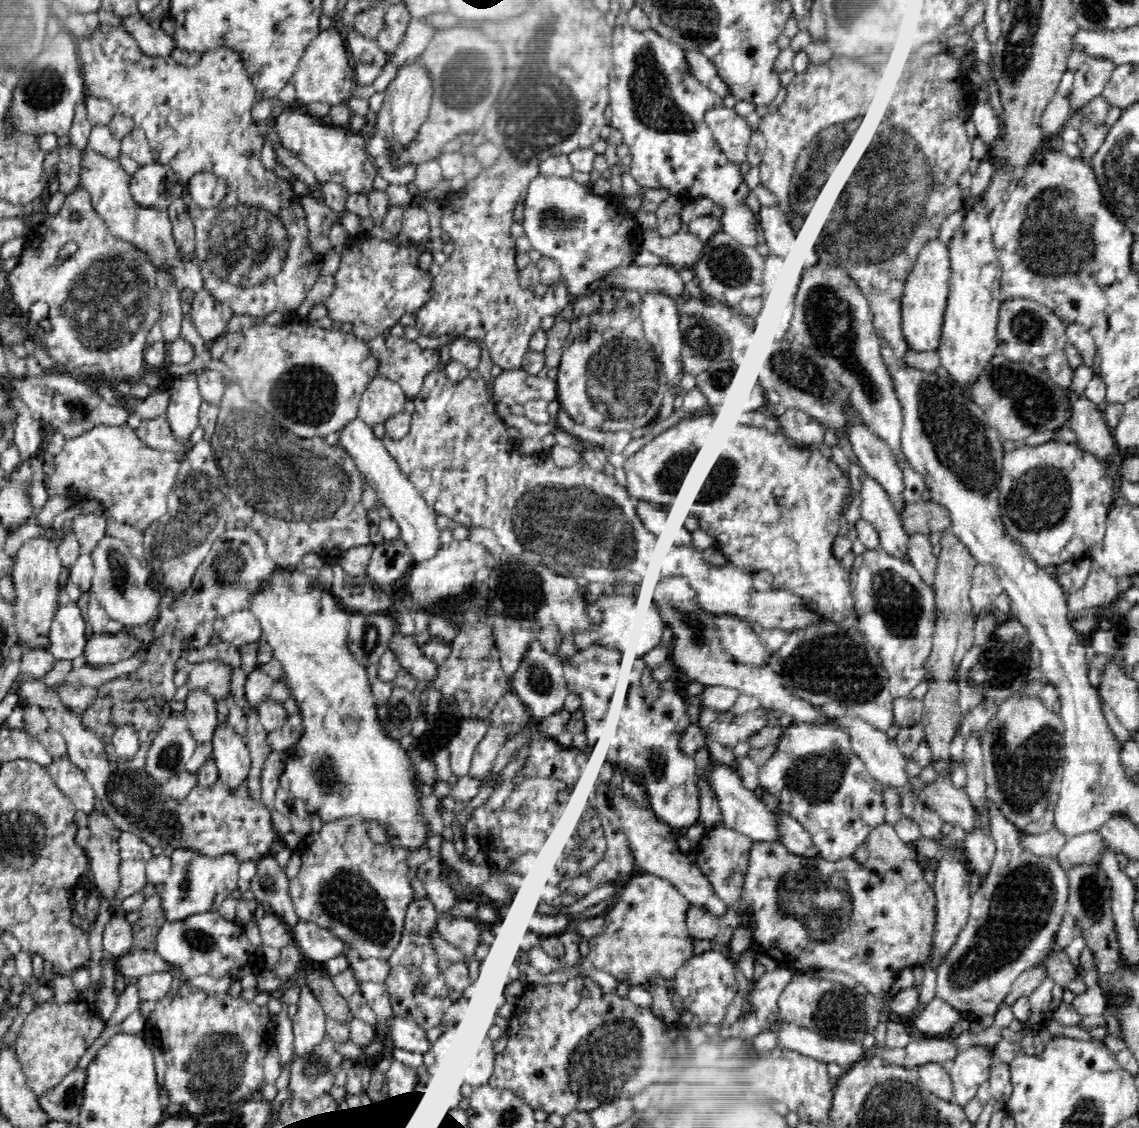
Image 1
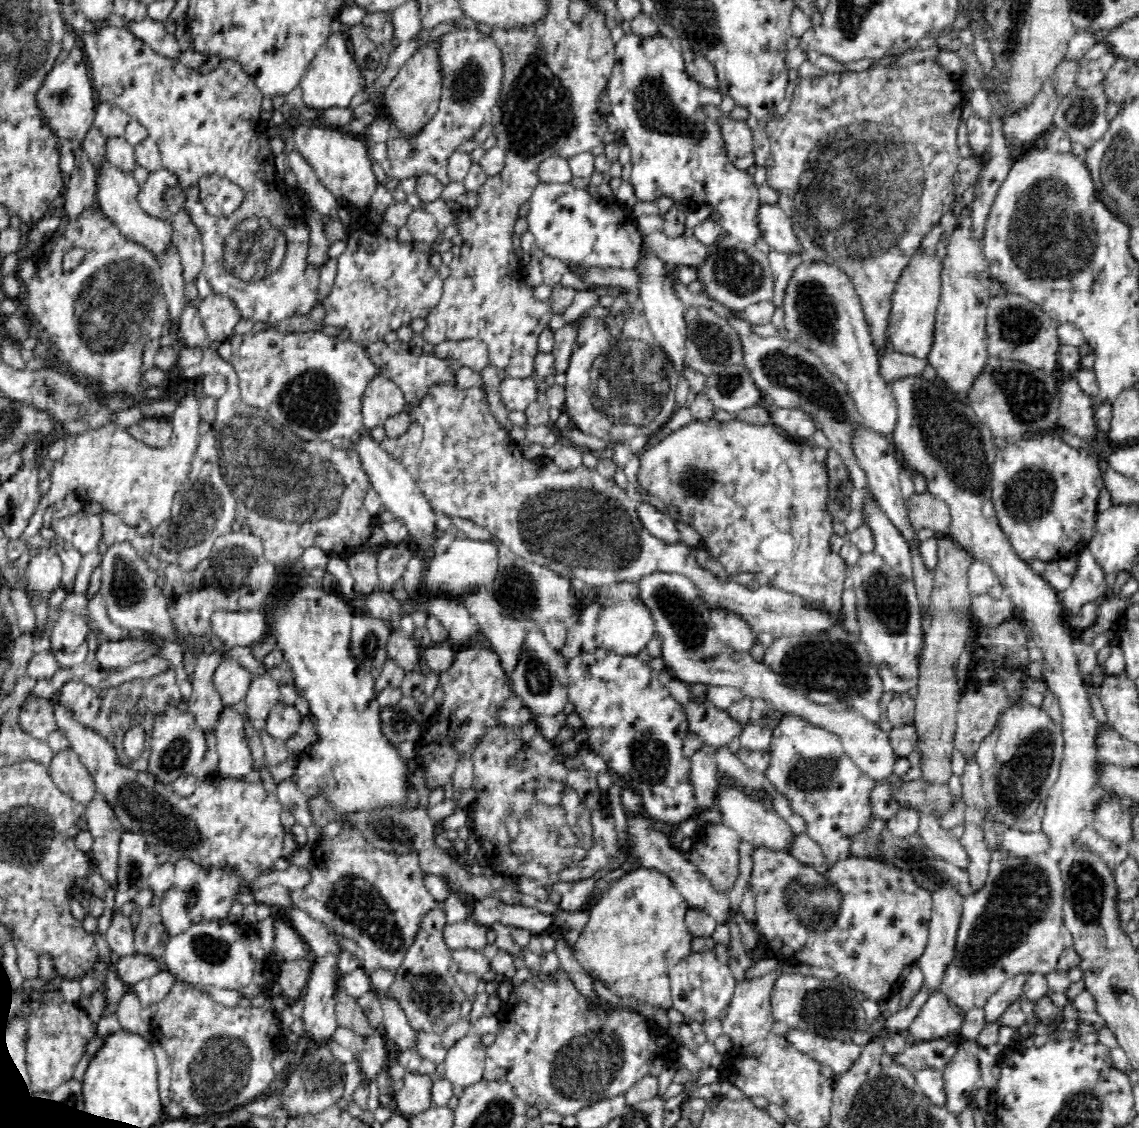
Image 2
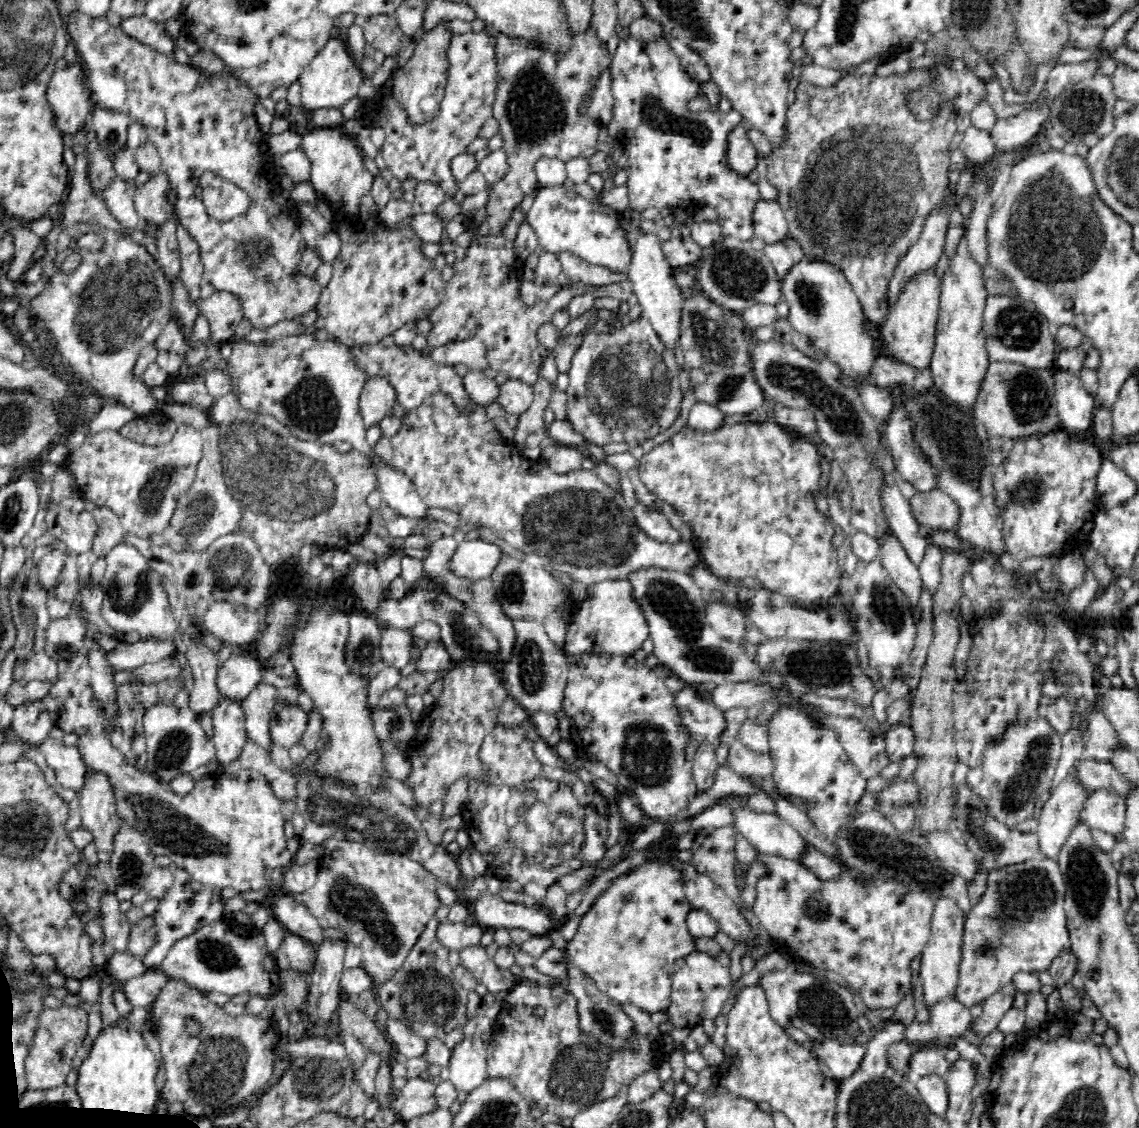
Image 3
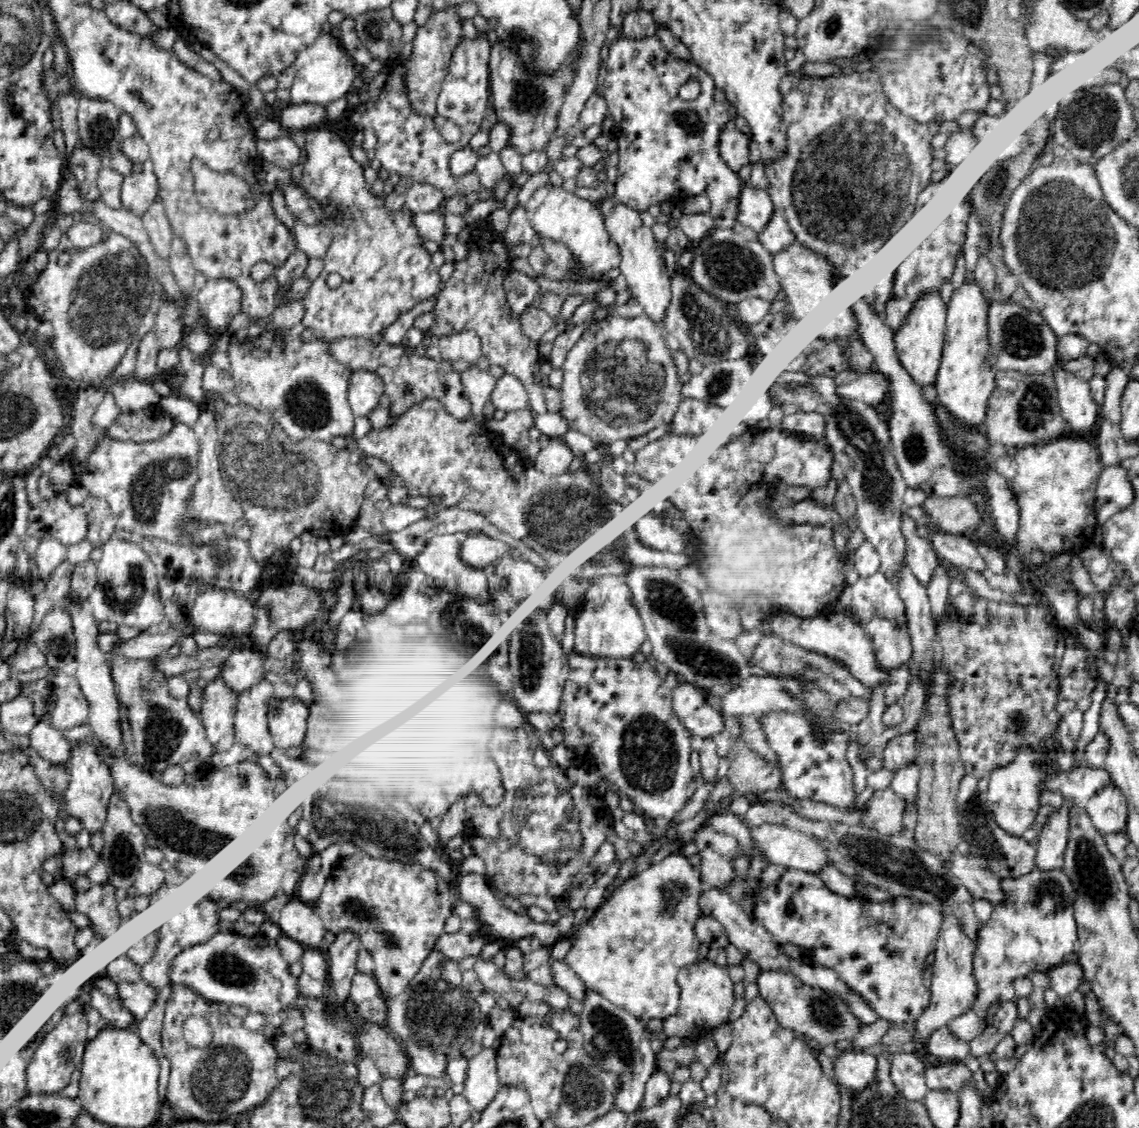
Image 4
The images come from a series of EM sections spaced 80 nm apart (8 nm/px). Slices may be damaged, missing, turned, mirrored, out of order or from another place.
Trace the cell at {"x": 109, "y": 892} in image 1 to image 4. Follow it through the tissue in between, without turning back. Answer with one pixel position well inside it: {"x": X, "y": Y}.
{"x": 92, "y": 785}

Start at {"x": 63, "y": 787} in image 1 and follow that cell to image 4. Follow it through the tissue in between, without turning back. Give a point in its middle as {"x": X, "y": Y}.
{"x": 49, "y": 744}

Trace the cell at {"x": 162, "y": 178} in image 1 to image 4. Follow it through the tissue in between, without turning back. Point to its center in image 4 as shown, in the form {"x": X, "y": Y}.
{"x": 138, "y": 190}

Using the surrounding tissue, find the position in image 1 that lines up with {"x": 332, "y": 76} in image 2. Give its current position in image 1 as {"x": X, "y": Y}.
{"x": 324, "y": 73}

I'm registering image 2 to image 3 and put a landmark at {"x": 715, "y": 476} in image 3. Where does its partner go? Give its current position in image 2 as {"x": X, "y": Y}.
{"x": 715, "y": 476}

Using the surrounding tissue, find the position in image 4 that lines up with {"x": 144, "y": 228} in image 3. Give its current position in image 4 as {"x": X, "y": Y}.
{"x": 135, "y": 218}

